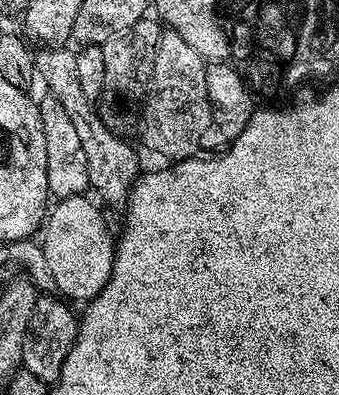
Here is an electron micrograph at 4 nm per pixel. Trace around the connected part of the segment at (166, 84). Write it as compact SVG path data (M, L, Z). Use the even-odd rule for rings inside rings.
M161 31L152 77L144 94L138 136L152 152L169 156L169 161L190 160L204 144L204 135L213 131L212 103L206 94L208 64L177 32Z

